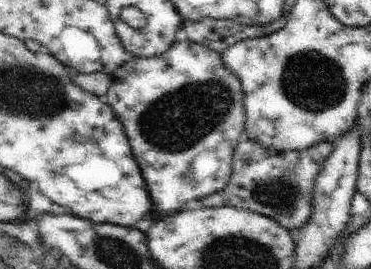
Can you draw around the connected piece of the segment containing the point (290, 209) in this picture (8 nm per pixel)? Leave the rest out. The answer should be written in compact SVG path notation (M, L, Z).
M244 136L235 147L232 156L232 173L223 190L205 197L201 201L205 207L232 206L275 218L283 228L293 230L303 226L311 214L311 200L318 175L317 152L327 156L334 149L331 140L316 142L309 148L298 151L284 150L275 156L268 156L261 142Z

